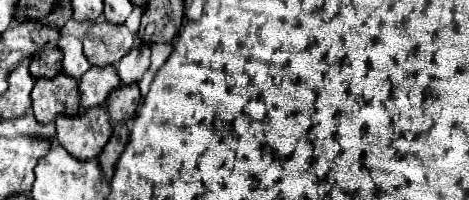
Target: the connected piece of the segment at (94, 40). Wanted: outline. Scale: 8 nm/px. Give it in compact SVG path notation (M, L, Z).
M95 23L89 29L89 37L83 39L83 53L95 67L109 67L117 65L131 49L135 47L135 37L129 33L125 25L109 25L109 23Z

